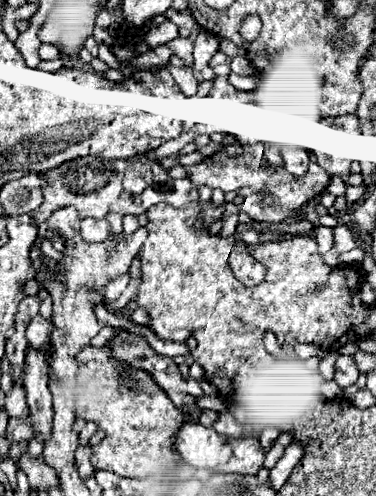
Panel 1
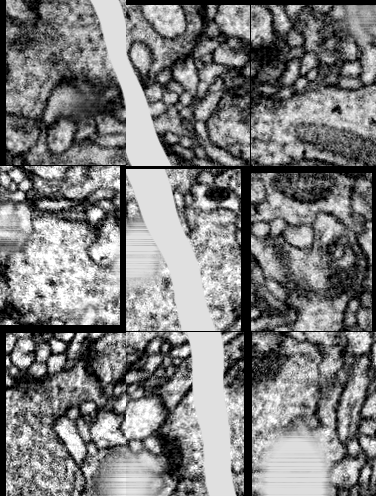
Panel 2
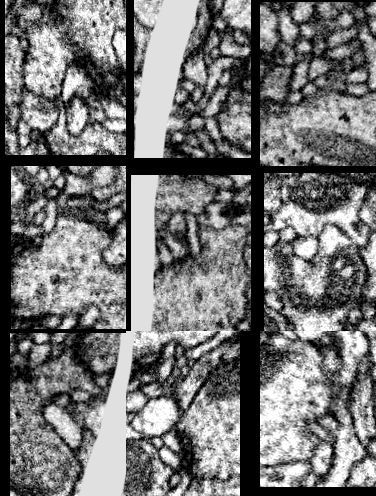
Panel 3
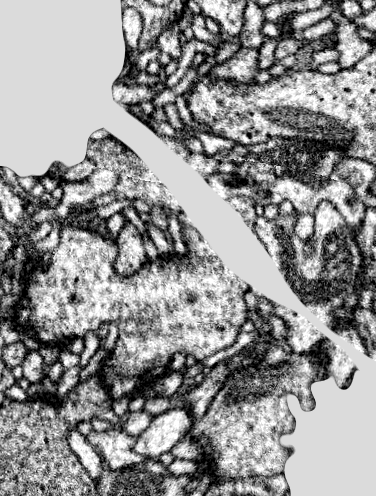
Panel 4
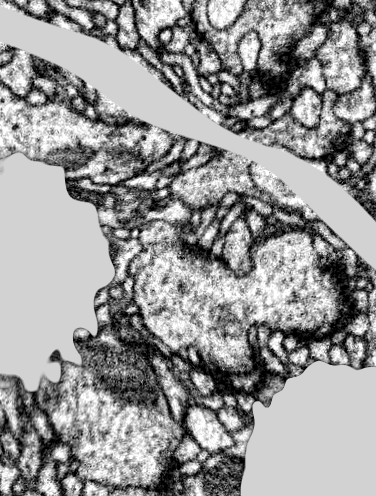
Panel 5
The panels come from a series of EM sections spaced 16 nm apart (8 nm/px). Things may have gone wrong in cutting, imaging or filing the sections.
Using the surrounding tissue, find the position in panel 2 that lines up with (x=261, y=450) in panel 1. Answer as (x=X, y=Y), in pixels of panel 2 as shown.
(x=95, y=425)

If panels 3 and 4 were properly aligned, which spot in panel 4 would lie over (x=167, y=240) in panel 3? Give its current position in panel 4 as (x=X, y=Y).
(x=150, y=232)

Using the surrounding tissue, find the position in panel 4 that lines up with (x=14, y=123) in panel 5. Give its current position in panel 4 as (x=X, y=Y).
(x=349, y=86)

